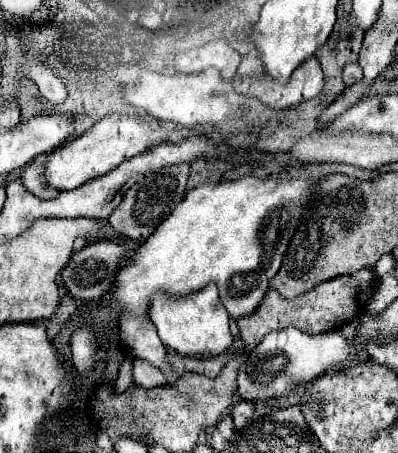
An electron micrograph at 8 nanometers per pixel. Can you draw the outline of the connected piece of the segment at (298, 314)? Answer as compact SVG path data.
M363 267L355 275L339 275L329 281L323 281L315 289L311 289L305 295L299 295L291 301L283 299L275 289L269 289L265 293L263 301L259 303L259 307L255 309L255 315L237 319L237 325L241 329L241 339L251 349L255 349L255 345L263 339L263 335L267 335L269 331L285 329L285 327L297 327L309 335L339 329L343 325L351 323L353 319L357 319L365 311L371 295L377 291L377 287L379 287L379 279L375 275L375 267Z

